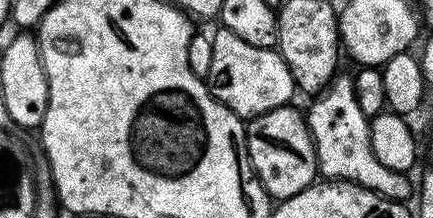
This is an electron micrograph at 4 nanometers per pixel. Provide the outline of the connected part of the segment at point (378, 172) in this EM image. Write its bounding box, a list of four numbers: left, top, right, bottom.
[307,74,415,201]

